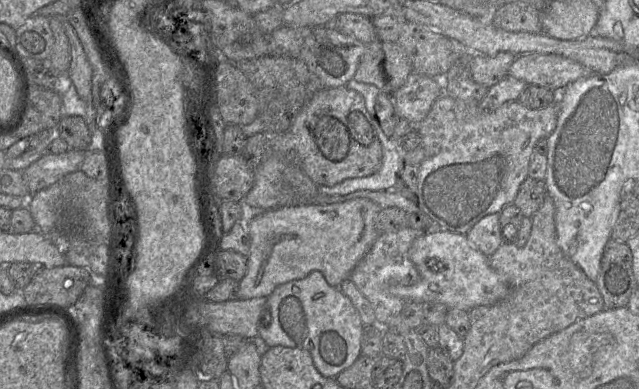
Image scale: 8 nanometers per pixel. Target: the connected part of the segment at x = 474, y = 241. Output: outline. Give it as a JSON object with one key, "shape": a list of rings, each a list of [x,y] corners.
{"shape":[[[500,213],[489,214],[478,221],[466,234],[470,245],[488,257],[504,242],[499,219]]]}

